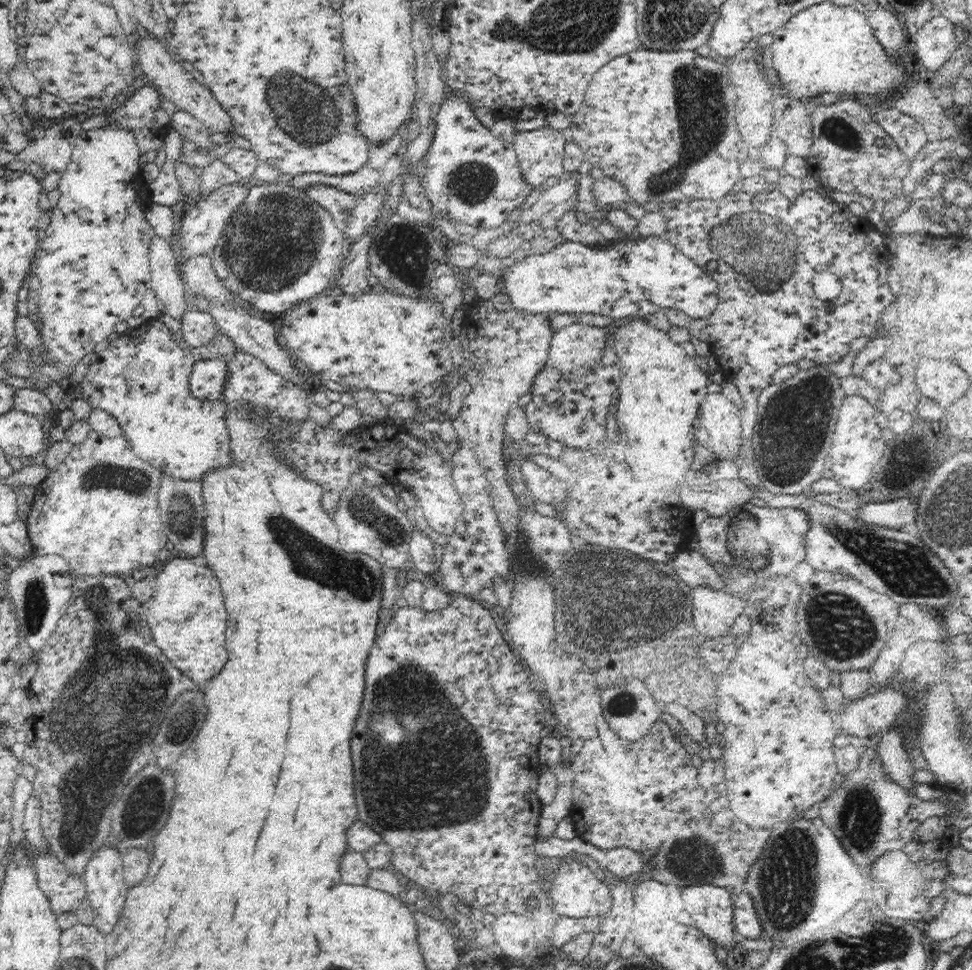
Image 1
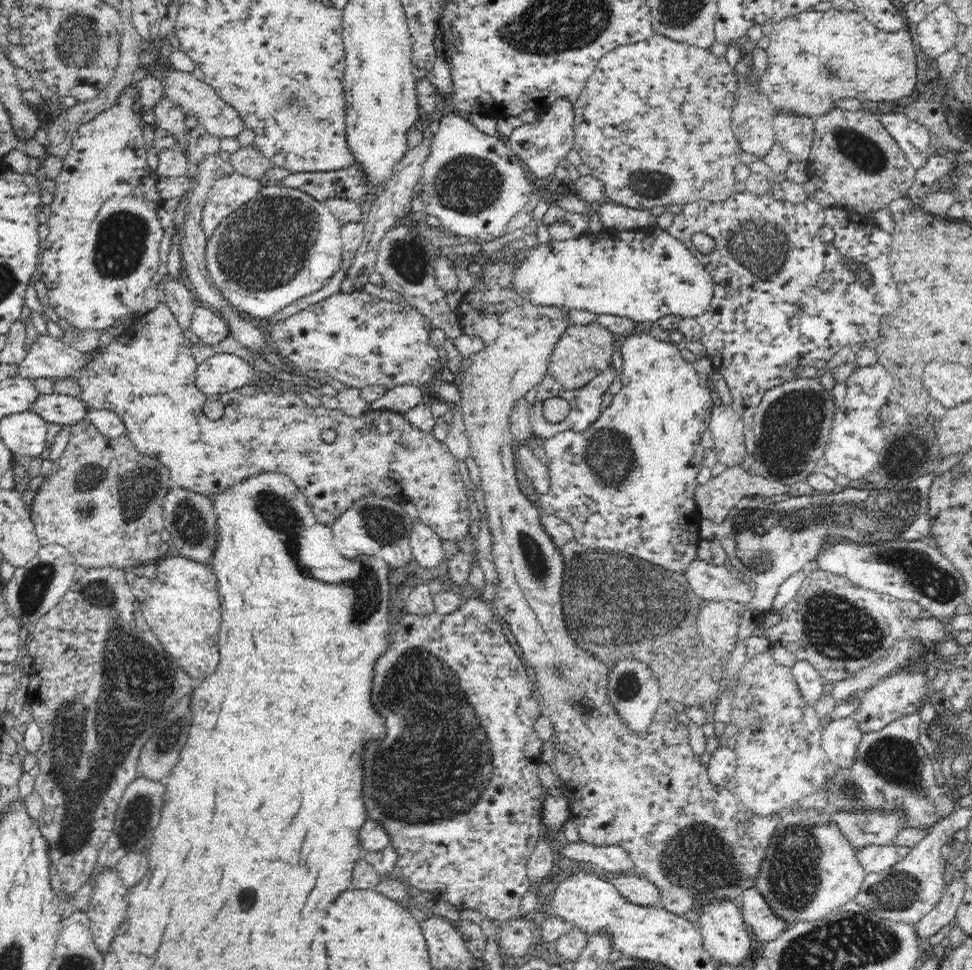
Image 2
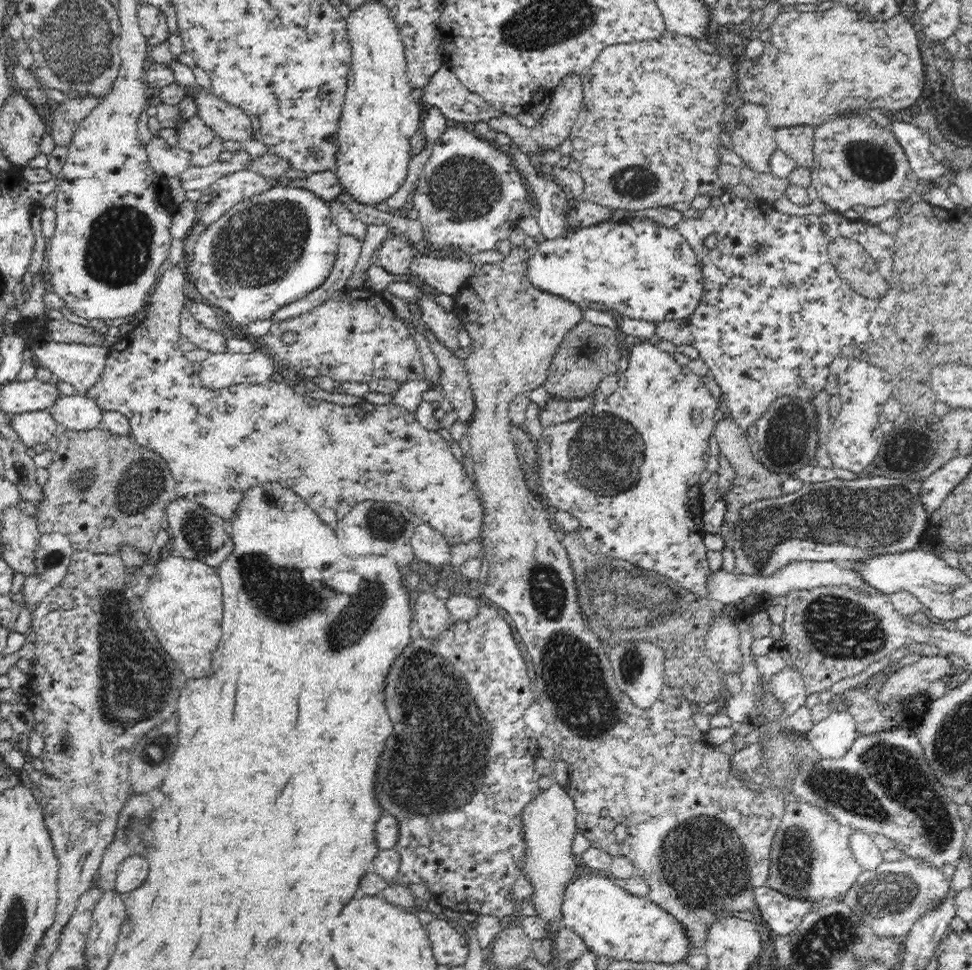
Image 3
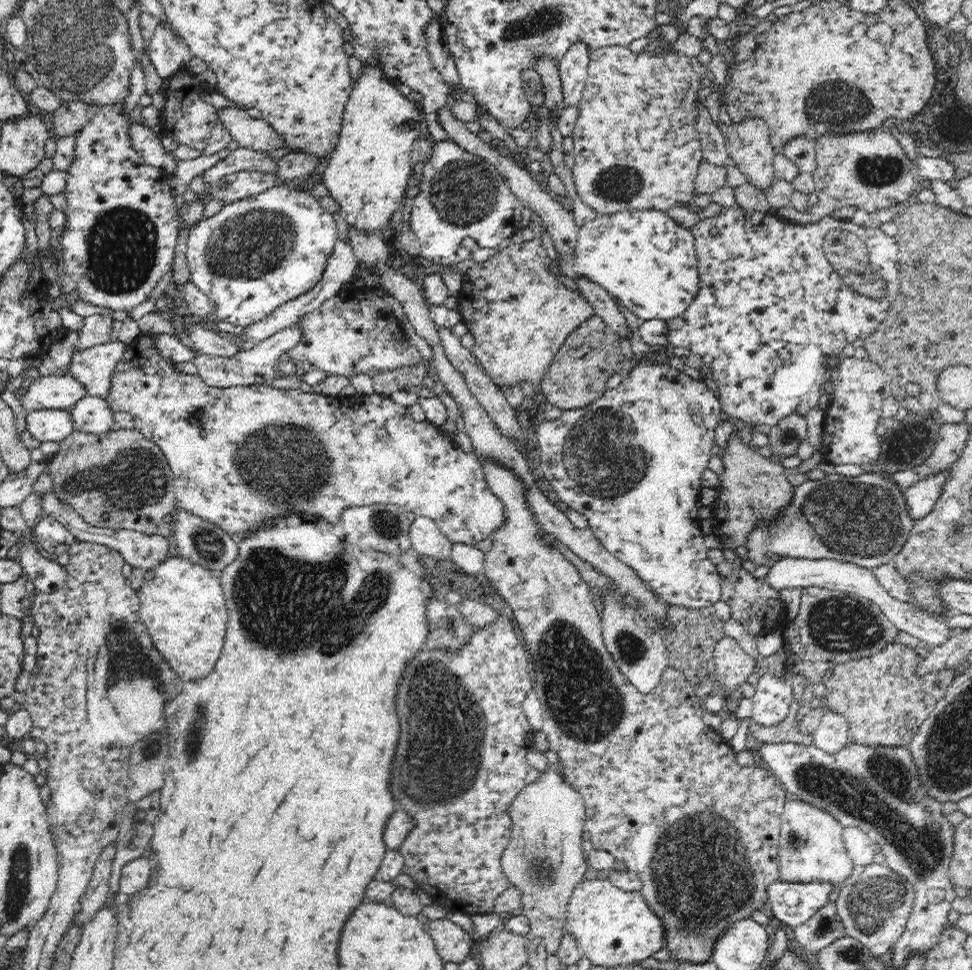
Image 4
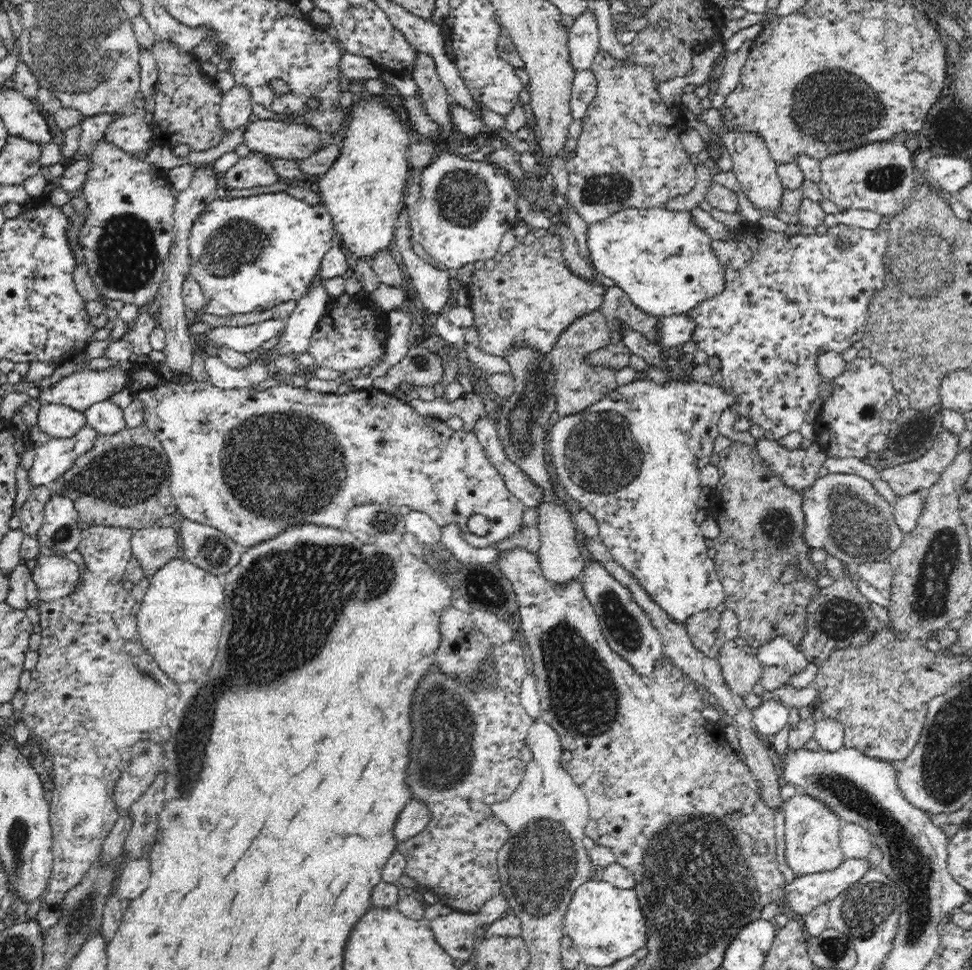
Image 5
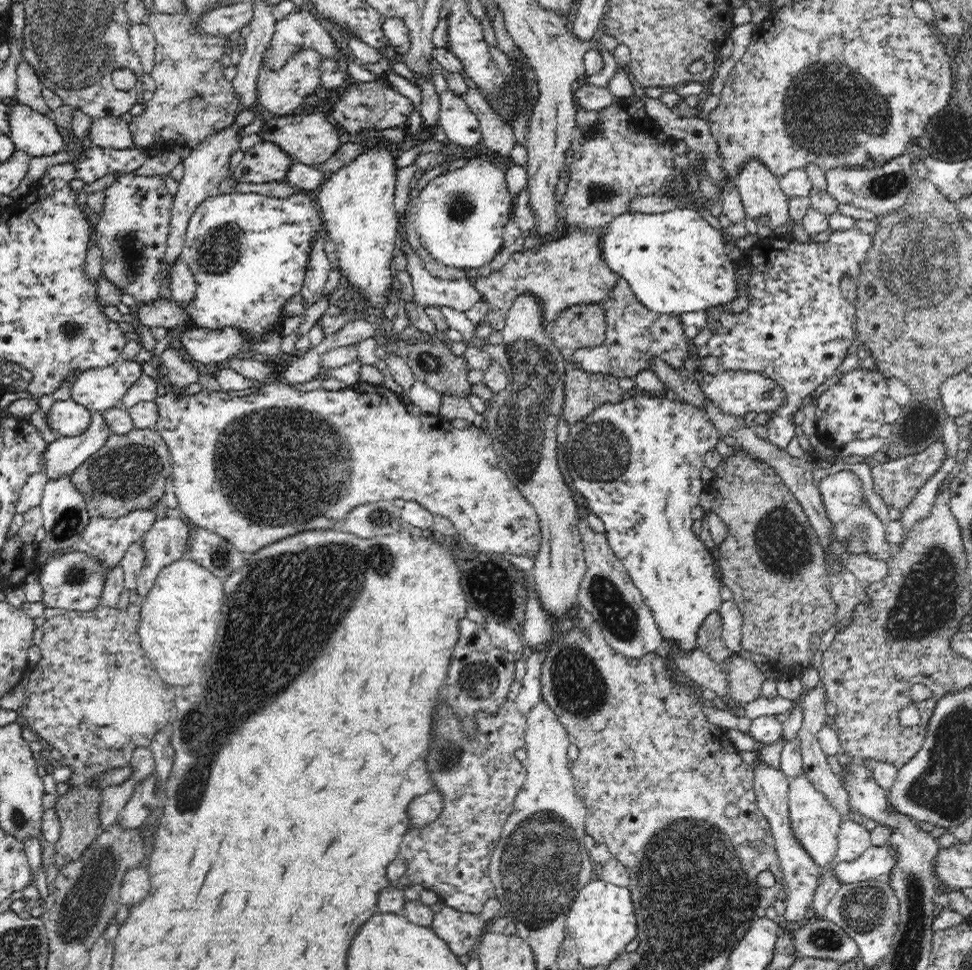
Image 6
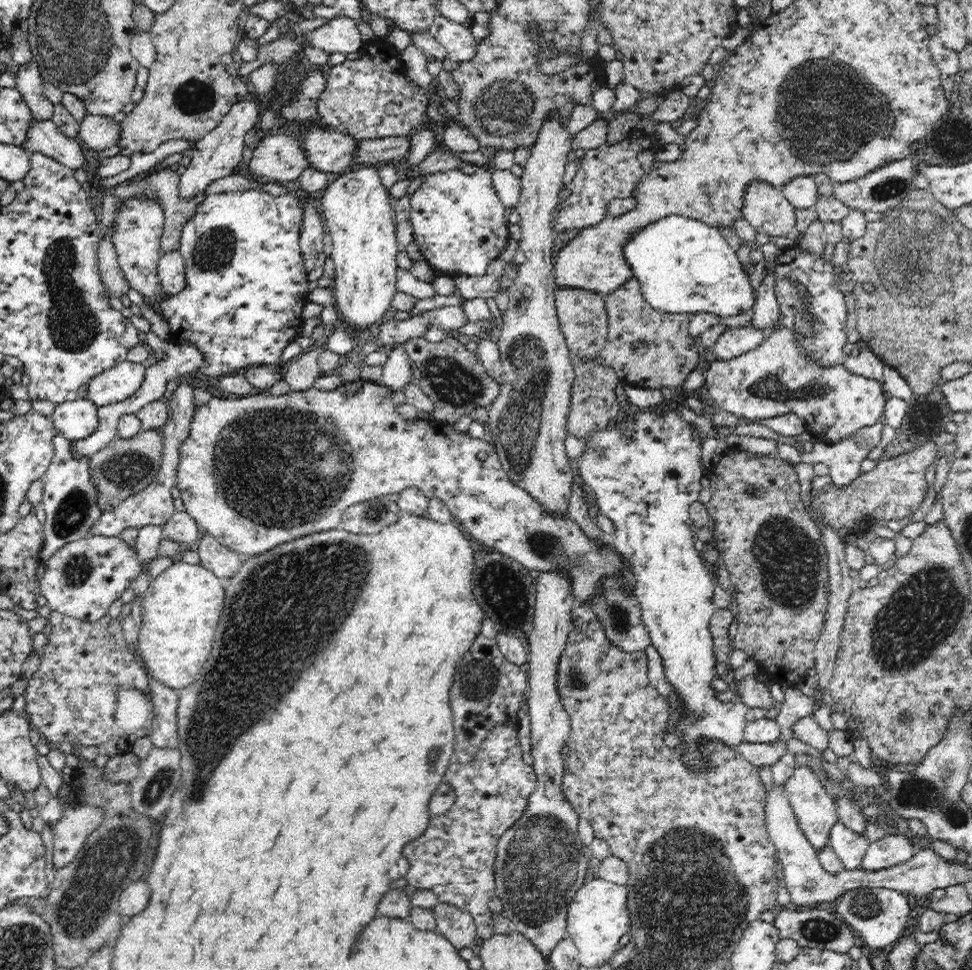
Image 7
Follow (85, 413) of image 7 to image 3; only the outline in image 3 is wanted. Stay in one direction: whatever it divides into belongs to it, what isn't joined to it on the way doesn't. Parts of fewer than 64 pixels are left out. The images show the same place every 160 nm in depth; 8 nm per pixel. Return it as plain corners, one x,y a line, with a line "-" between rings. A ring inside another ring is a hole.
44,410
16,414
11,426
25,447
33,450
37,445
46,446
56,432
57,423
52,419
52,414

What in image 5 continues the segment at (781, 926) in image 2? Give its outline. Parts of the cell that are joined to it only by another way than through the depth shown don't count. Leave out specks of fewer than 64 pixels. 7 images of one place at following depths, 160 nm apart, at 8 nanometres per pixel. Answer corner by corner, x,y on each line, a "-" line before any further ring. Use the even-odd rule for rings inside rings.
846,859
836,870
794,878
785,884
780,899
786,911
804,918
818,906
828,906
844,890
860,880
870,867
866,859

